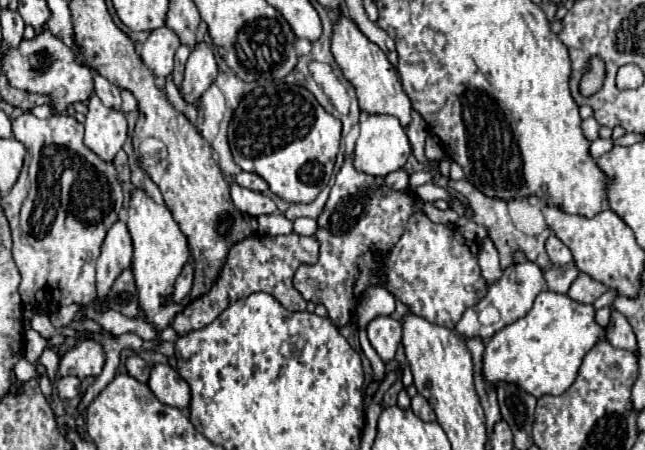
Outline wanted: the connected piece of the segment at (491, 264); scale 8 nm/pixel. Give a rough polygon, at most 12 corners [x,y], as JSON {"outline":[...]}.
{"outline":[[491,238],[479,248],[479,266],[487,282],[501,276],[497,248]]}

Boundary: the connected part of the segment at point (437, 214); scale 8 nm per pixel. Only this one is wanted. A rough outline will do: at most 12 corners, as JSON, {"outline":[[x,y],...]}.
{"outline":[[423,204],[423,212],[439,222],[451,224],[459,220],[453,208],[439,210],[433,204]]}

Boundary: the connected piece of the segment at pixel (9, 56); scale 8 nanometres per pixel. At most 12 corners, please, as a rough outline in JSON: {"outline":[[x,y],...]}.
{"outline":[[49,30],[9,48],[11,86],[61,112],[93,92],[93,74]]}

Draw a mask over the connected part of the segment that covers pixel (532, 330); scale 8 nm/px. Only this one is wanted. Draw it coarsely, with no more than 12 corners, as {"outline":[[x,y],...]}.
{"outline":[[543,290],[485,346],[483,374],[563,394],[607,334]]}

